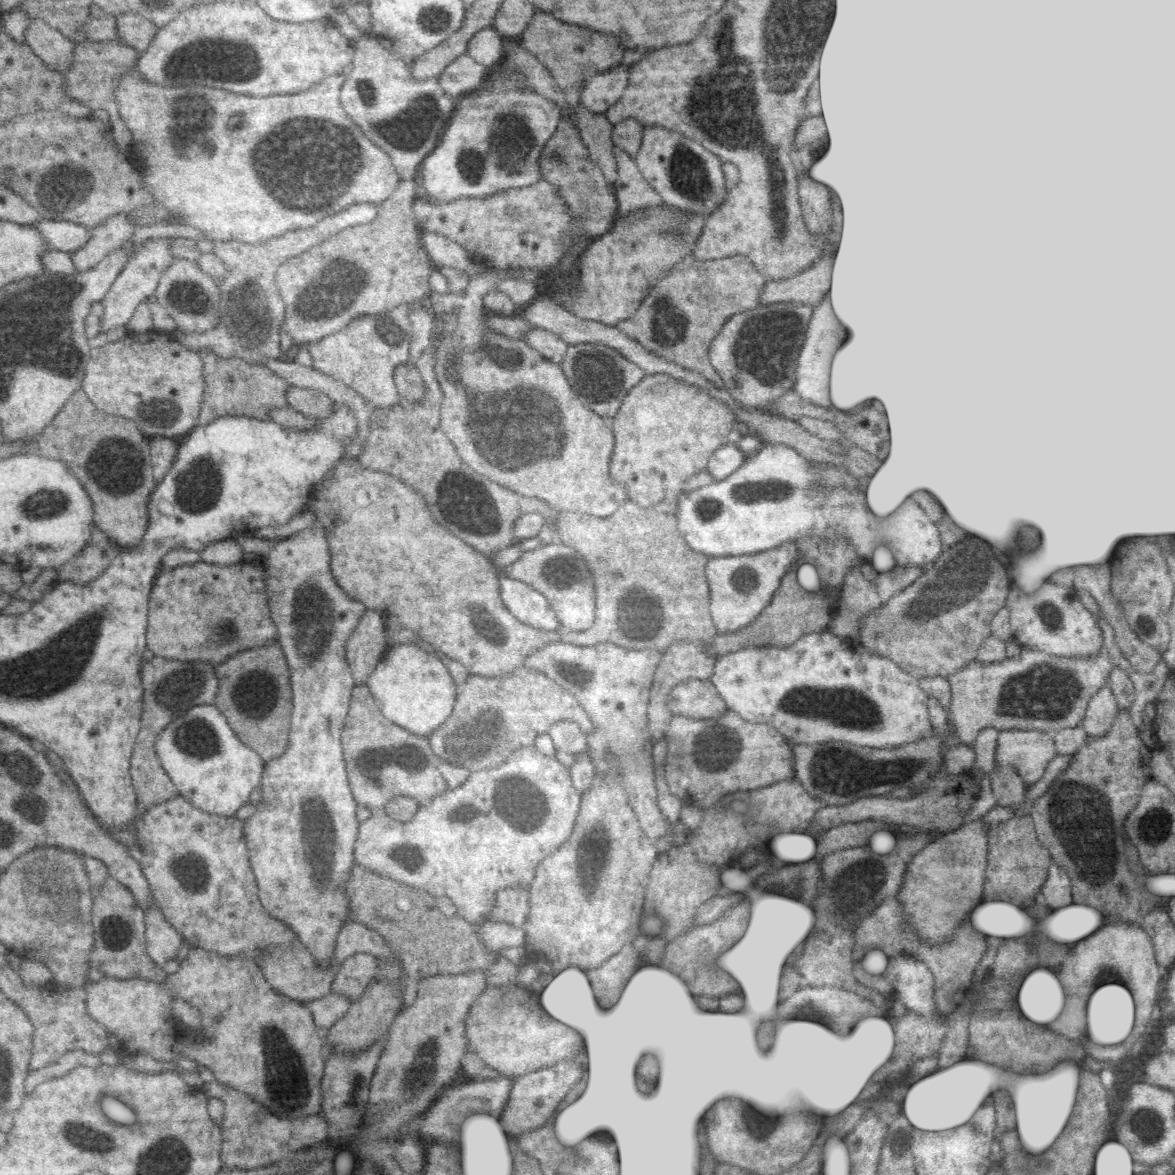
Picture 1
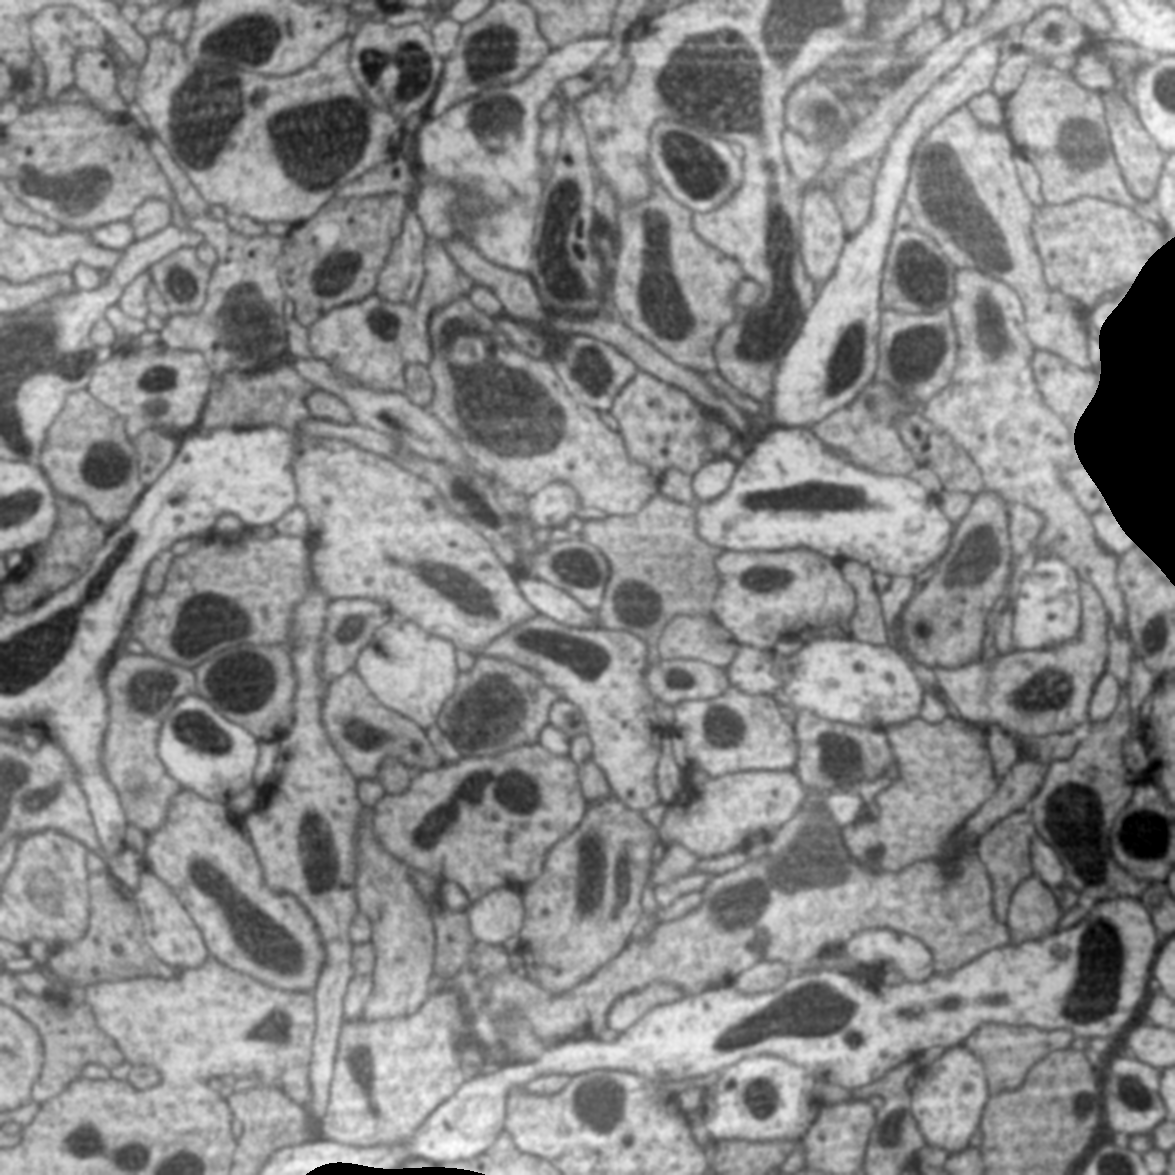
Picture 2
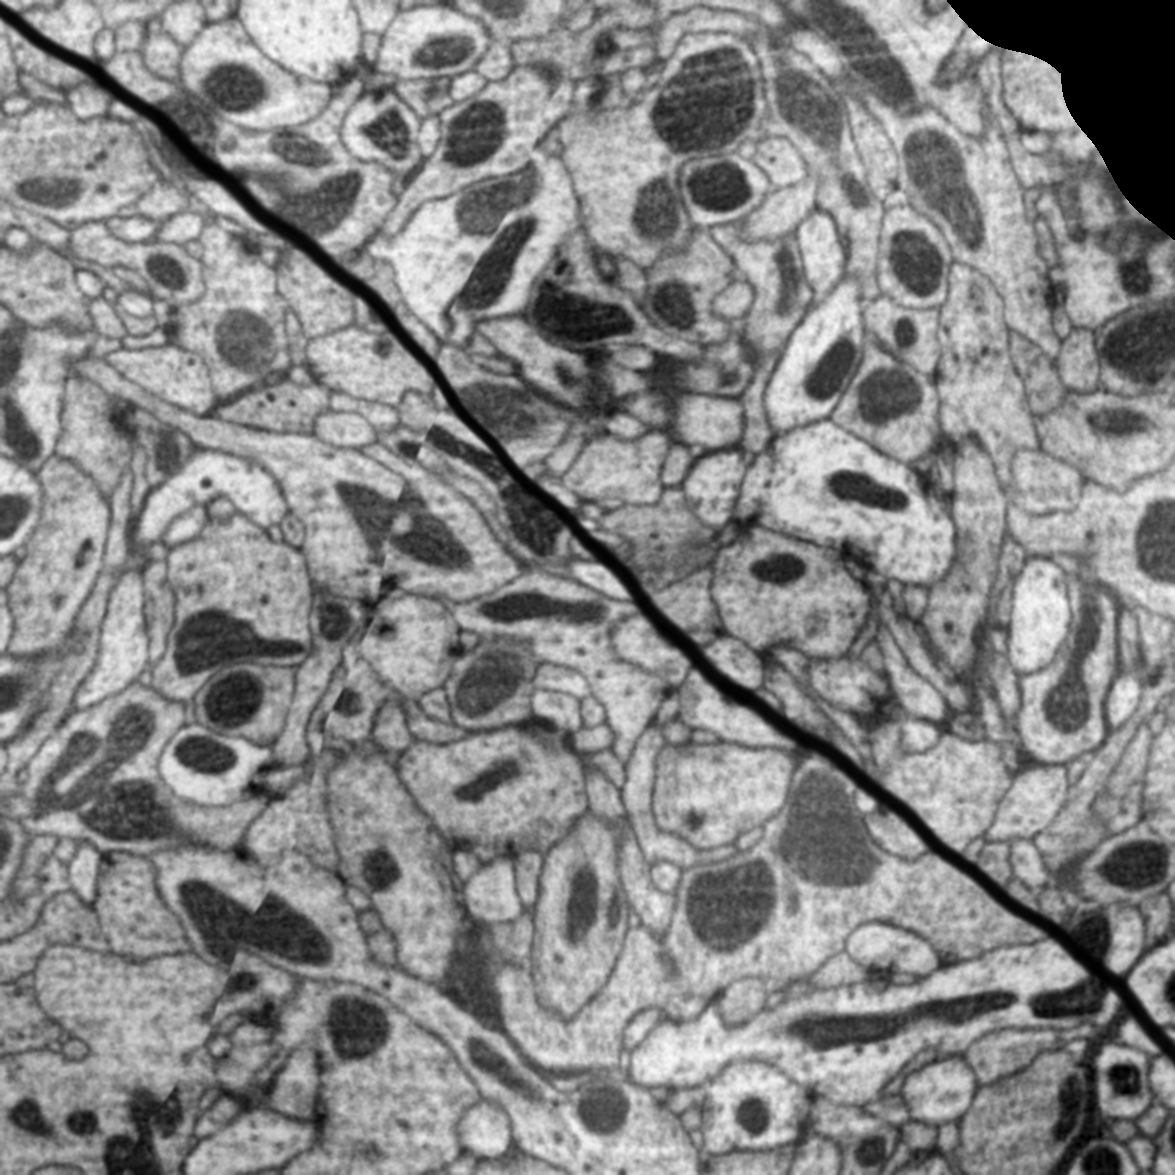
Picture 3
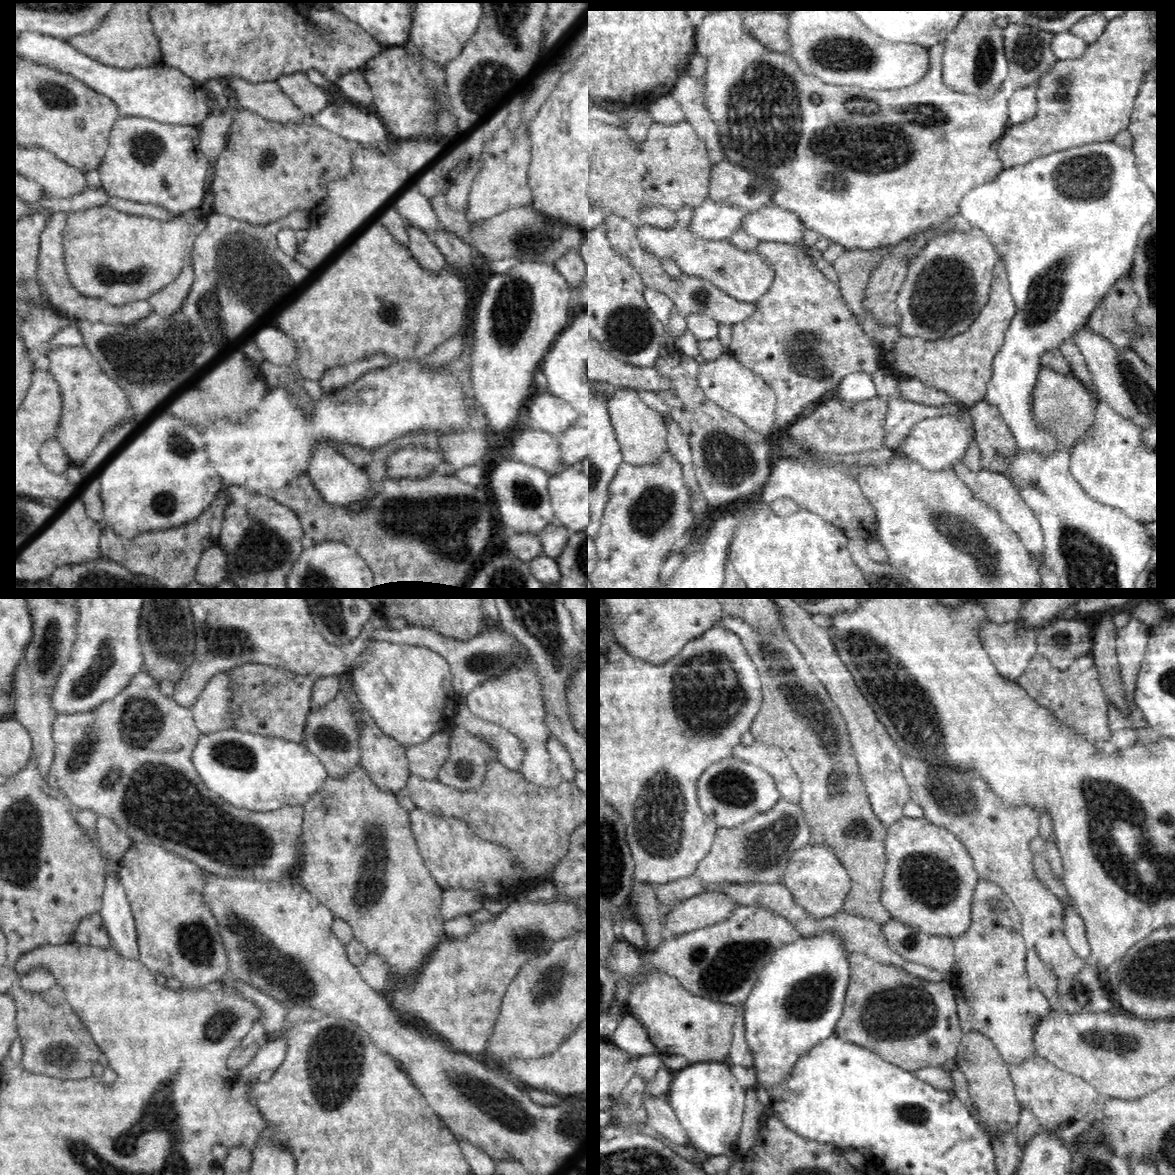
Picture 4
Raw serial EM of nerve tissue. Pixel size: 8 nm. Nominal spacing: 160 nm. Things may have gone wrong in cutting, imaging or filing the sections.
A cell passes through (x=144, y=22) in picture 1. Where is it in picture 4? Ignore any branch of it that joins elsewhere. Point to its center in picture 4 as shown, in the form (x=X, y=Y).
(x=770, y=29)

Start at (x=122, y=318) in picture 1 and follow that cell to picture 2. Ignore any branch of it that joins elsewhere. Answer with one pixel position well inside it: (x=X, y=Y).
(x=133, y=300)

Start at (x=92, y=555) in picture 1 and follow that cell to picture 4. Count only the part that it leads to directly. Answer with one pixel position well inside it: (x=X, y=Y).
(x=648, y=511)

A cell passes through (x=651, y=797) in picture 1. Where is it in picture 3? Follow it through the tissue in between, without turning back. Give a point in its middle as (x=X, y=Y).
(x=569, y=624)

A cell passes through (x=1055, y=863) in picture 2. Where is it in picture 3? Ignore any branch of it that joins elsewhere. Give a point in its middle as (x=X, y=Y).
(x=1026, y=860)

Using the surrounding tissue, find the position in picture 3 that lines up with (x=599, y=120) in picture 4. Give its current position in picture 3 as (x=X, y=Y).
(x=41, y=116)

